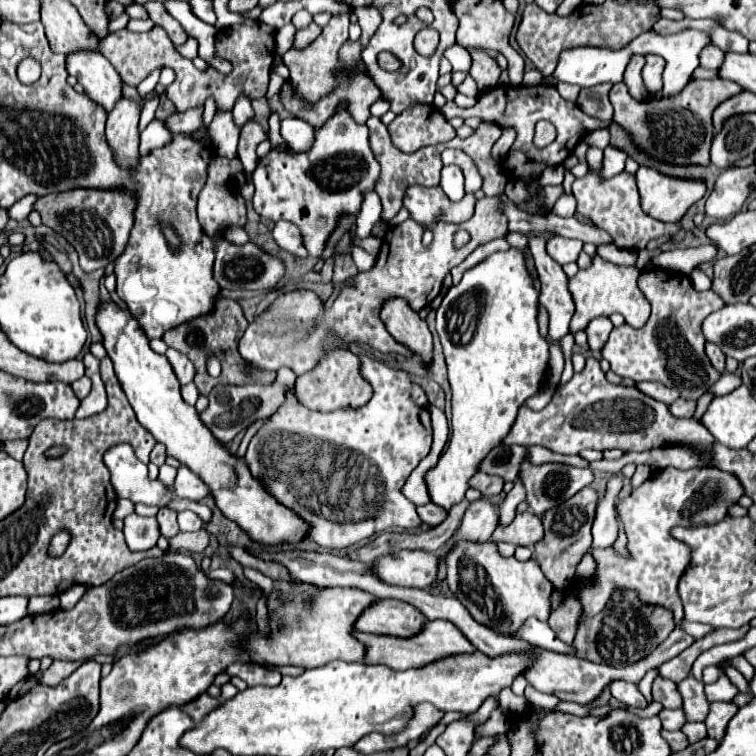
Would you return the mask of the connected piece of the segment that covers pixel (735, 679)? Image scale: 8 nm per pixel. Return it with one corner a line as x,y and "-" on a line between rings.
726,664
726,666
724,666
724,674
732,680
732,684
736,684
736,686
740,688
740,692
748,692
748,686
746,686
744,676
742,676
732,664

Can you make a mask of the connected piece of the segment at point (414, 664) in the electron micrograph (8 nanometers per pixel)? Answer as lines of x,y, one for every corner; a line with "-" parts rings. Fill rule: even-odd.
434,620
426,622
422,632
412,638
394,638
394,636
374,636
374,634
356,634
358,640
366,644
366,662
368,664
386,664
396,670
408,670
408,668
424,668
424,664
432,664
436,660
442,660
444,656
456,656
456,654
472,654
476,648
466,640
466,636
446,620

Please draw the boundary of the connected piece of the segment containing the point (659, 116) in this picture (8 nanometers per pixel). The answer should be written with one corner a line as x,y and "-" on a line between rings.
690,80
686,88
680,92
680,96
672,98
652,98
646,102
634,100
628,94
628,88
624,82
614,84
610,92
610,102
614,106
614,120
618,126
622,126
632,142
650,158
658,162
678,164
678,166
708,166
710,164
710,118
714,108
726,100
728,96
738,94
742,88
732,80

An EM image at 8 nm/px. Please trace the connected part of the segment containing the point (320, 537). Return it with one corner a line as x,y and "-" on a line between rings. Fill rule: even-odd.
358,354
360,356
360,374
364,376
364,380
370,382
372,390
374,390
374,396
372,400
364,406
364,408
358,408
358,410
338,410
338,412
314,412
310,408
306,408
304,404
300,404
294,396
294,386
290,386
286,390
286,400
284,404
262,424
262,428
254,434
254,438
250,440
250,446
248,446
248,452
246,452
246,464
252,472
254,478
258,478
258,482
280,502
284,504
286,508
290,508
292,512
296,512
302,520
308,522
310,530
308,530
308,538
312,542
316,542
318,546
324,546
324,548
348,548
352,544
358,544
360,540
368,540
372,538
374,534
382,532
382,530
388,530
388,528
404,528
404,530
416,530
420,528
422,520
418,518
416,514
416,506
402,494
402,486
404,482
408,480
410,472
418,466
418,462
428,456
428,452
432,446
432,426
429,411
426,408
422,408
412,400
412,380
408,376
408,372
404,370
394,370
366,354

